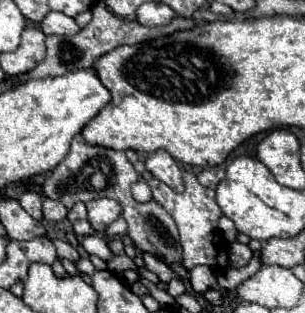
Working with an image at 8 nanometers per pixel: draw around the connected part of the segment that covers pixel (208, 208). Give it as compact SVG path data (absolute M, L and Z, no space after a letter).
M195 173L185 175L185 191L183 193L175 193L171 187L167 187L165 183L161 183L155 177L149 179L147 183L151 187L153 201L157 205L161 205L175 219L175 223L179 227L179 237L181 237L181 247L183 247L183 261L181 261L183 267L189 271L197 265L217 267L217 271L225 269L227 267L227 243L225 243L225 239L221 241L219 229L217 229L221 209L213 199L209 199L205 195L205 187L199 185Z

